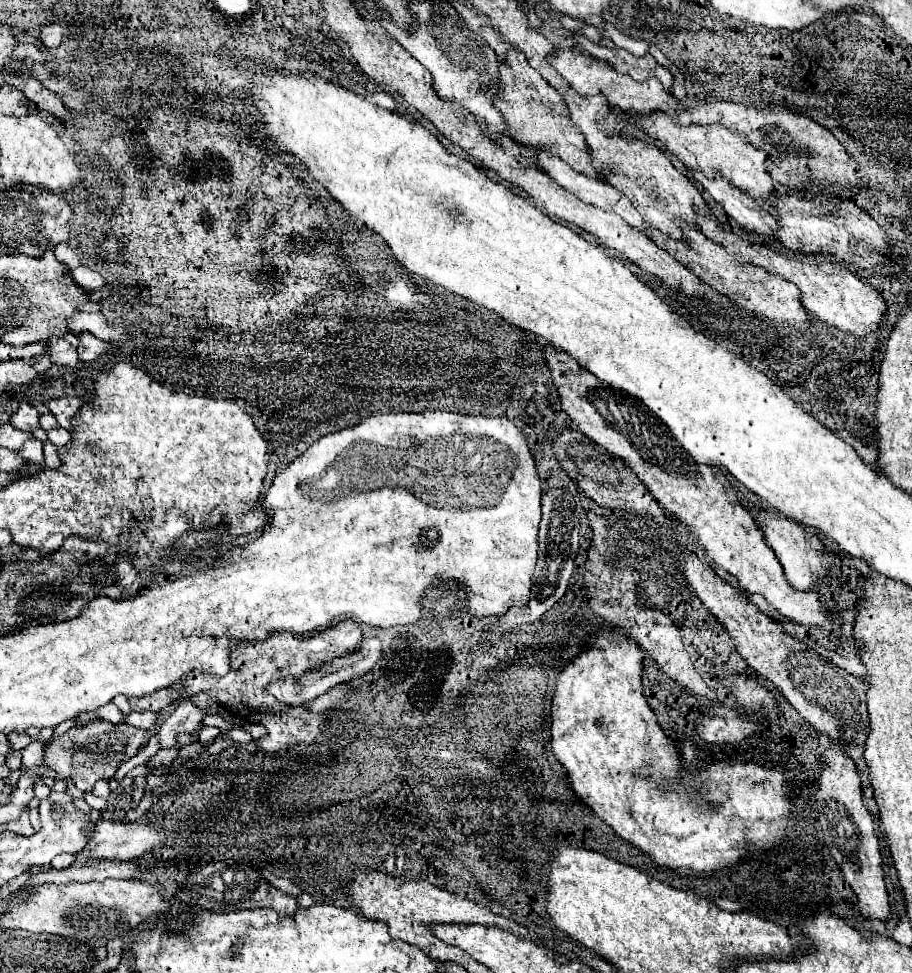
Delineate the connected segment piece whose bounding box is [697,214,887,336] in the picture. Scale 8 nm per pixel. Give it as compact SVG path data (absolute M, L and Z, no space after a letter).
M697 214L697 222L701 232L721 244L729 254L733 254L741 264L751 264L751 266L761 266L765 268L769 274L777 274L789 282L793 282L799 290L801 290L801 302L803 306L815 314L819 320L827 322L829 326L849 332L853 336L867 336L871 332L875 332L879 328L879 322L885 318L887 314L887 304L881 296L881 292L877 288L873 288L867 282L861 282L853 272L849 272L847 268L837 268L835 262L831 262L829 258L823 258L823 262L819 260L811 260L809 262L801 262L797 258L787 256L785 252L773 252L769 250L769 246L755 246L751 244L747 238L737 236L729 230L725 230L719 222L715 222L713 218L705 218Z

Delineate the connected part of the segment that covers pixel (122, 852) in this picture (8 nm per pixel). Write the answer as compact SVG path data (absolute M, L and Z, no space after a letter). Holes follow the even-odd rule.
M120 821L98 822L85 848L75 856L77 864L85 864L89 858L111 858L119 862L131 862L143 856L149 846L157 846L161 834L141 822L125 824ZM139 830L139 834L135 834Z

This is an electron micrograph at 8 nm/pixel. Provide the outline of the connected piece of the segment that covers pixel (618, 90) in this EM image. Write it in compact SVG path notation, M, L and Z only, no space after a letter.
M555 50L555 54L549 56L549 64L571 84L573 90L577 90L581 96L589 96L589 94L603 94L609 102L609 106L619 106L621 110L635 110L637 114L651 114L657 112L659 106L663 102L677 106L679 102L675 100L675 96L665 94L663 86L655 80L649 78L647 82L635 82L625 74L615 72L607 62L601 62L593 56L585 56L573 50Z

